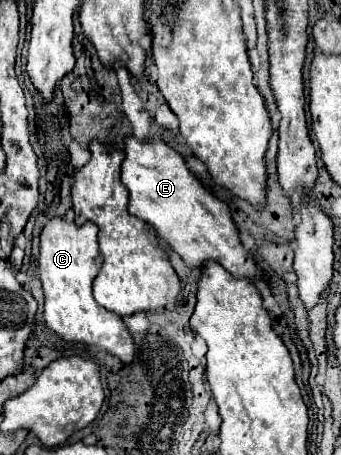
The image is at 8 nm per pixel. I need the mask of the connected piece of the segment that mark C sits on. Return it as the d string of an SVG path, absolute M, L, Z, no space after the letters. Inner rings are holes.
M52 218L42 228L38 270L44 286L44 320L46 326L54 330L62 340L100 346L126 364L134 358L132 336L126 330L122 318L110 310L102 310L92 296L92 280L100 272L102 264L96 236L98 226L92 222L76 226L64 218Z

